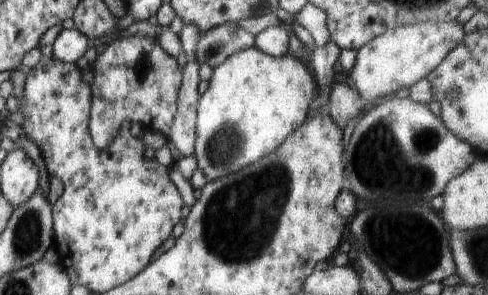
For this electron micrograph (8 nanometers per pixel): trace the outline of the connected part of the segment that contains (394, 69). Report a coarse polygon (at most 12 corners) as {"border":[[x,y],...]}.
{"border":[[453,22],[385,30],[347,80],[365,103],[411,88],[463,40]]}

